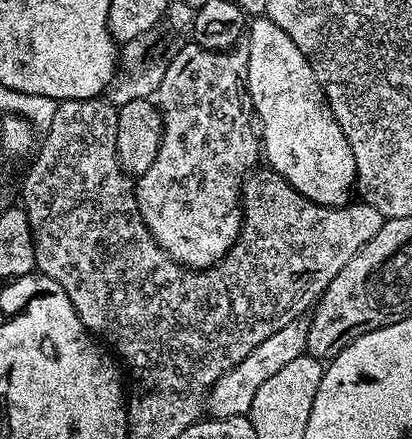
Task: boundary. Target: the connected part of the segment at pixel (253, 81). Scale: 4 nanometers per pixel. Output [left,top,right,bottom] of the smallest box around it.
[246,18,356,206]

